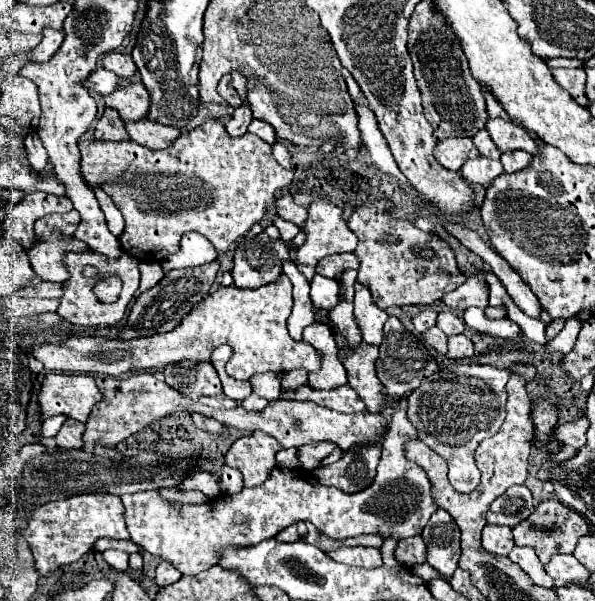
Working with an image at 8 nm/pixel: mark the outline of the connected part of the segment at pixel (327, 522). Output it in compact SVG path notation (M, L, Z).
M400 400L398 404L393 406L394 414L390 418L390 428L388 428L386 440L382 444L382 458L380 458L380 464L378 464L378 474L376 474L376 480L366 490L360 490L356 494L346 494L338 488L322 486L312 476L312 472L308 472L304 468L292 468L292 470L274 468L264 484L260 484L256 488L244 488L238 494L220 494L214 500L208 500L204 504L176 506L176 504L168 502L166 498L162 498L160 490L124 494L122 502L124 502L124 508L126 508L126 526L128 526L130 538L138 546L142 546L146 552L154 554L160 560L170 562L178 572L188 574L188 576L196 576L196 574L208 570L210 566L214 566L220 548L224 548L228 544L232 544L232 546L254 546L262 540L274 538L280 530L288 528L294 522L310 522L320 532L324 532L326 536L330 536L334 540L344 540L344 538L352 538L352 536L360 536L360 534L378 534L382 538L392 536L392 538L400 538L400 540L410 538L410 536L418 536L418 534L422 534L426 522L438 510L438 506L432 498L432 484L430 484L428 476L424 474L424 470L404 456L406 444L410 440L418 438L416 428L408 422L406 410L408 410L406 400Z

